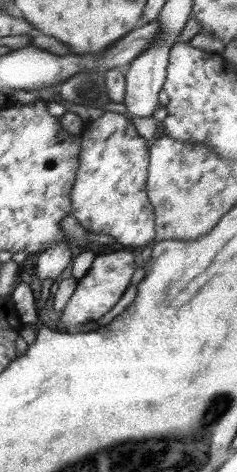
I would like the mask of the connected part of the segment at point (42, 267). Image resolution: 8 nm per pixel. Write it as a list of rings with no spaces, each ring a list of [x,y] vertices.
[[[57,242],[40,253],[37,261],[37,275],[41,283],[51,278],[60,281],[61,273],[72,262],[72,253],[65,242]]]

